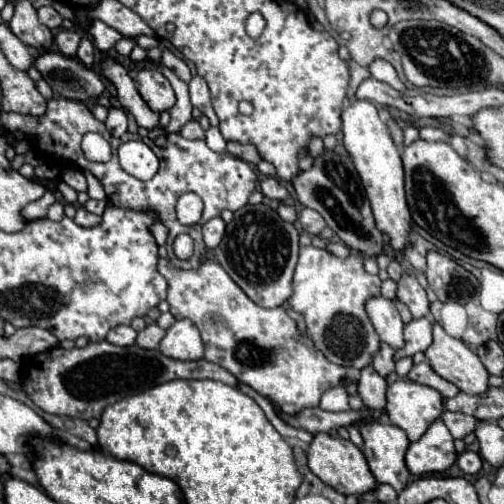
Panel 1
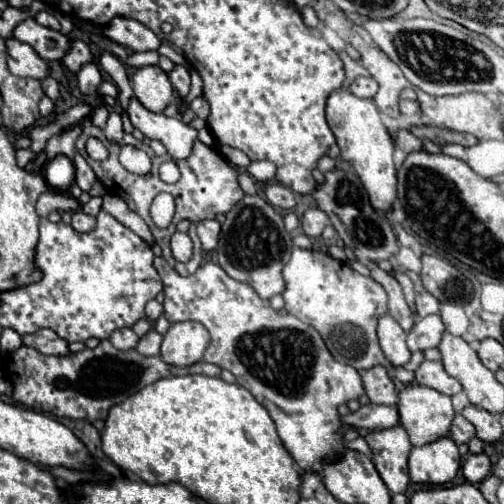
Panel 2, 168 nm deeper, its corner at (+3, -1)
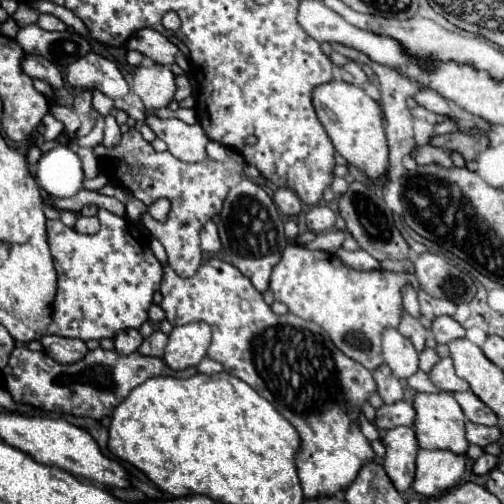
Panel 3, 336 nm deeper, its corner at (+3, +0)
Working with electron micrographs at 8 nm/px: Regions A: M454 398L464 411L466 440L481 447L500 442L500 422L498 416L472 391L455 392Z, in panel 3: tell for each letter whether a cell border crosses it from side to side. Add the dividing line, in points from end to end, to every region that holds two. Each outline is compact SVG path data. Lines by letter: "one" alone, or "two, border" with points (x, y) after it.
A: two, border (467, 421), (483, 424), (498, 426)

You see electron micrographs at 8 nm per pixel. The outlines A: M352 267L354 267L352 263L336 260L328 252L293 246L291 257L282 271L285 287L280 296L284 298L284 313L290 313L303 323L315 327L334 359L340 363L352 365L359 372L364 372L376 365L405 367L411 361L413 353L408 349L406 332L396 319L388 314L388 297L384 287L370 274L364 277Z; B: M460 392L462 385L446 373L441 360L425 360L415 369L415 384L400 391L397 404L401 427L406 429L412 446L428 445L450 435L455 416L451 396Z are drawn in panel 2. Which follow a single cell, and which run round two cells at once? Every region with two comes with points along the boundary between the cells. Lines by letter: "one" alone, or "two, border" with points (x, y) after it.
A: two, border (387, 314), (385, 313), (377, 321), (376, 335), (379, 347), (388, 365)
B: two, border (415, 384), (430, 386), (450, 396)

